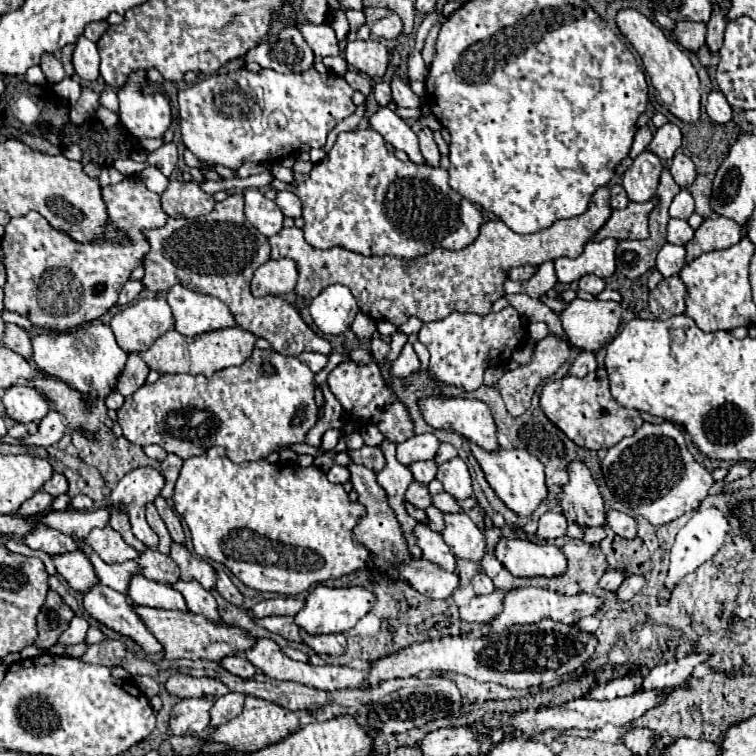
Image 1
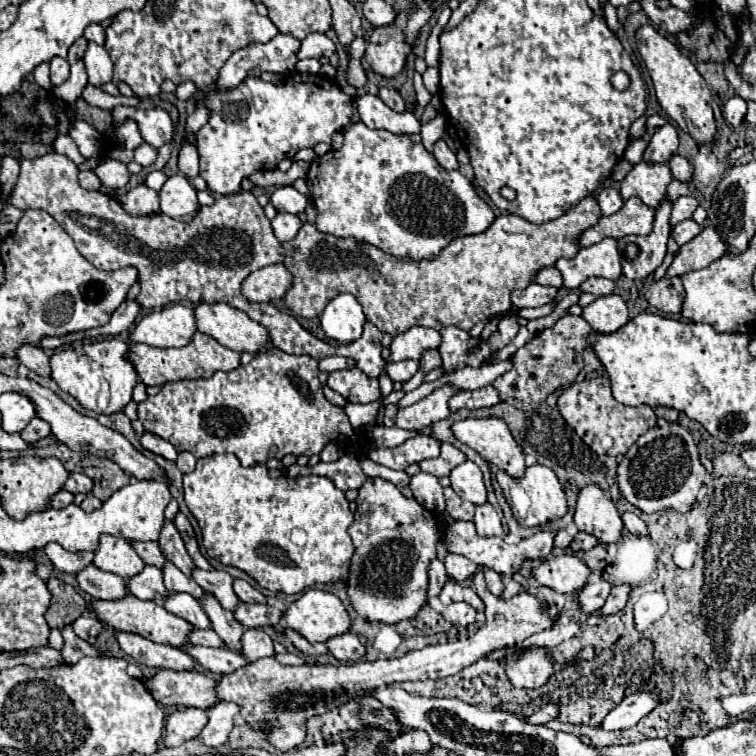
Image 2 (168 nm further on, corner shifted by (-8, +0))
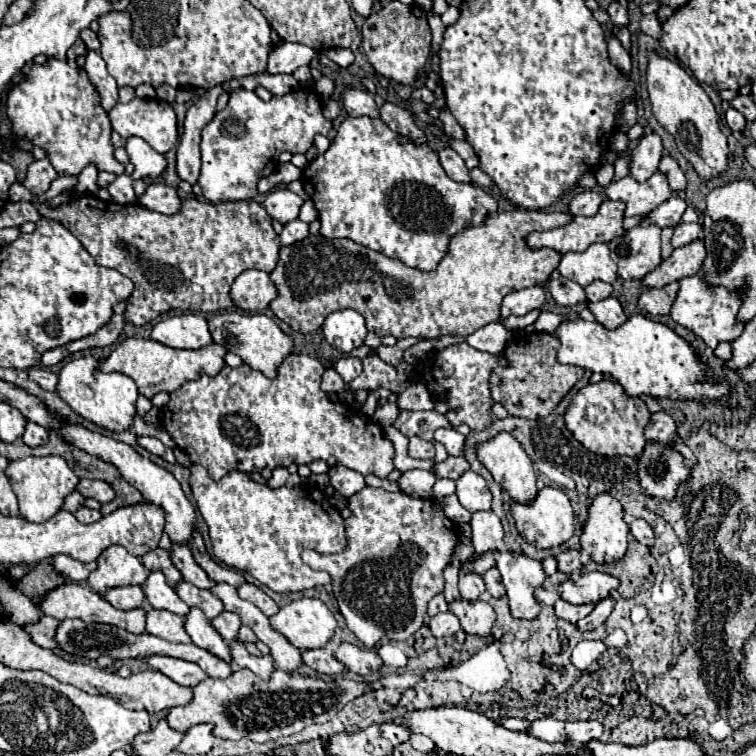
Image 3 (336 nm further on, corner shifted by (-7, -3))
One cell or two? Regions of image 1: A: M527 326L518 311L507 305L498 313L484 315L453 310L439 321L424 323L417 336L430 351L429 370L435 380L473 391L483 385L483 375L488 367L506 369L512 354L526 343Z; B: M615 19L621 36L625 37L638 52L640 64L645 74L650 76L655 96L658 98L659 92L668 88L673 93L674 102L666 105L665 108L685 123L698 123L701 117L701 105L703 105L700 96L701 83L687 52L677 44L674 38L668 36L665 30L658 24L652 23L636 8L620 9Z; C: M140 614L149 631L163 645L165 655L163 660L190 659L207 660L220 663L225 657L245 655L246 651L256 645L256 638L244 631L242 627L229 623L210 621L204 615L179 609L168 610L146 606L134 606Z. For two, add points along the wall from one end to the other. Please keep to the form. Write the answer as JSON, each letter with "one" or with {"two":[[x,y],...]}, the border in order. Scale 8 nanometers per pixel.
{"A":"one","B":"one","C":"one"}

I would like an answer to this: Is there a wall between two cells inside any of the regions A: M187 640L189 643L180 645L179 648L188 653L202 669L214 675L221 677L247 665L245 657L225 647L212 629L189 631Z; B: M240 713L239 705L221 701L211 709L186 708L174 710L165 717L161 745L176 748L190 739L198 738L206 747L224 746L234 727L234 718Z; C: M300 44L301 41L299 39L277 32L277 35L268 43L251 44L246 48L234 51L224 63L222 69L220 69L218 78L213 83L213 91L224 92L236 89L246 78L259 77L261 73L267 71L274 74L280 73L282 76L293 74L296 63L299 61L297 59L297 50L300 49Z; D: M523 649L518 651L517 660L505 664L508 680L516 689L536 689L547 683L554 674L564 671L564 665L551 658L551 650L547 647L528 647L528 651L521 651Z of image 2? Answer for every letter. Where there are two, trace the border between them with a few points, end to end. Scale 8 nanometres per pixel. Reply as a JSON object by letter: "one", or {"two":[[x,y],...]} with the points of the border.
{"A":{"two":[[189,642],[207,646],[224,646]]},"B":{"two":[[207,710],[207,720],[197,734],[197,737]]},"C":"one","D":"one"}

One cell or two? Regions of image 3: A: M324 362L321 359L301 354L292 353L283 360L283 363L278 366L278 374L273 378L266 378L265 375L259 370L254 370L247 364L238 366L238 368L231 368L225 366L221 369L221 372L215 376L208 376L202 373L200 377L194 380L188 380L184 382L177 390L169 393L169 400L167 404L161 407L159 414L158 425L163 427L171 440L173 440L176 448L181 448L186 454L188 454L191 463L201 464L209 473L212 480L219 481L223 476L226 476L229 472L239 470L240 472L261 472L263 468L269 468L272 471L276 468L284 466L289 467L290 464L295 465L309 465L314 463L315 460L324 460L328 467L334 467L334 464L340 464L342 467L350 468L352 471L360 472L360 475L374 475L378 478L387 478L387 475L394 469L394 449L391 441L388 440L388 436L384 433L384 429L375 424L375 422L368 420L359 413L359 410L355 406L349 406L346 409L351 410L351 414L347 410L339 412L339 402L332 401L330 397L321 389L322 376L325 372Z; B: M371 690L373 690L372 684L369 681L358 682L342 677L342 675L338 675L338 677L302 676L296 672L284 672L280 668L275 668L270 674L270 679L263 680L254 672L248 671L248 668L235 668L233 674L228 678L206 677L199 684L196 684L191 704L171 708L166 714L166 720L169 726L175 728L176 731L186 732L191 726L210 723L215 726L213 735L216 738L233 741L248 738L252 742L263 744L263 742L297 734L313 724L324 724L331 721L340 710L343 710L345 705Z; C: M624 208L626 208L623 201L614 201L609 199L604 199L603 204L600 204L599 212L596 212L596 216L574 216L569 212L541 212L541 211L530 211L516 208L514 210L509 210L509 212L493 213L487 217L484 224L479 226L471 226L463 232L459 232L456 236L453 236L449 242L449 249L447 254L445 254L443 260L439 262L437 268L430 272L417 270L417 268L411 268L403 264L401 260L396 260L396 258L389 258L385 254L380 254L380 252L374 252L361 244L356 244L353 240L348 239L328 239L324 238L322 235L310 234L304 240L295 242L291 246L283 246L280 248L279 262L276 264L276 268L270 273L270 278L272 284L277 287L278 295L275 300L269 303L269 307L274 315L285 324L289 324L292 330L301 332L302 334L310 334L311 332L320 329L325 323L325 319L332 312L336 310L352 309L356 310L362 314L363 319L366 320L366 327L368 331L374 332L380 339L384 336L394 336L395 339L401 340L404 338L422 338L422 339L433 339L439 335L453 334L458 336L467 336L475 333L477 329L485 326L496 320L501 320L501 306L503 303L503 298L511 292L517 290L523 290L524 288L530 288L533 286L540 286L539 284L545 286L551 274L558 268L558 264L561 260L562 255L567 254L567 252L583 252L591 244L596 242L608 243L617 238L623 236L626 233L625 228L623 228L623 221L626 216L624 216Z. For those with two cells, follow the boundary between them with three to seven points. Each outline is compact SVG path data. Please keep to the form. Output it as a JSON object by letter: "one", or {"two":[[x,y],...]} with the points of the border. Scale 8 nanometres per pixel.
{"A":"one","B":"one","C":{"two":[[574,216],[564,225],[533,231],[526,238],[532,247],[546,246],[562,254]]}}

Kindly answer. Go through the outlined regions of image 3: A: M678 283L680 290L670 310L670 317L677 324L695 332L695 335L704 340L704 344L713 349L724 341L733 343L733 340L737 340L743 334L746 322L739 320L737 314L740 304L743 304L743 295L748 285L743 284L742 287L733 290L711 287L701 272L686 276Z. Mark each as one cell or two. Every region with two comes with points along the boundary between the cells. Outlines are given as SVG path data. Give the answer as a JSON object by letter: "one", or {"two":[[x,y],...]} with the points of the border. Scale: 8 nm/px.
{"A":"one"}

